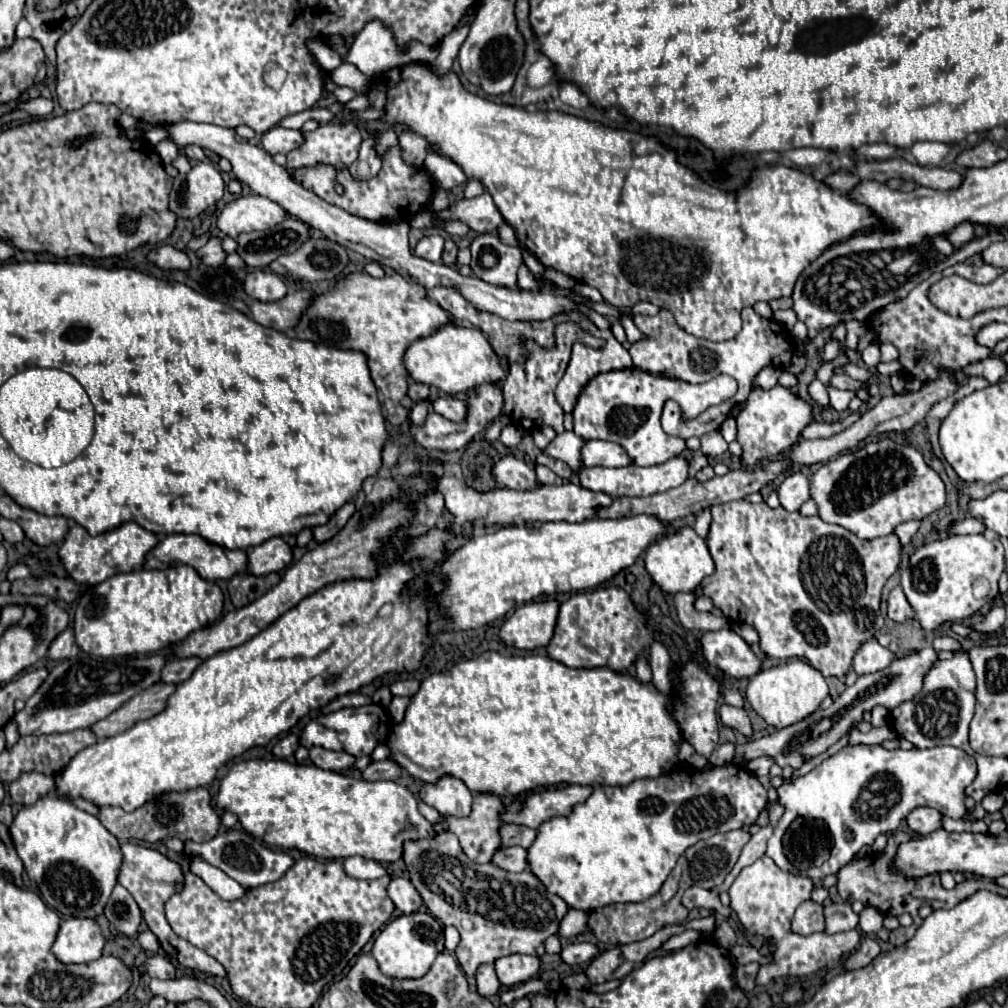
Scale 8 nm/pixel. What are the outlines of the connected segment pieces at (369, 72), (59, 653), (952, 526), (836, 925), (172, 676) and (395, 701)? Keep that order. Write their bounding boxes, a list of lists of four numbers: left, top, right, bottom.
[[348,22,440,76],[48,628,80,660],[948,516,986,534],[824,902,858,934],[162,658,202,684],[388,696,410,724]]

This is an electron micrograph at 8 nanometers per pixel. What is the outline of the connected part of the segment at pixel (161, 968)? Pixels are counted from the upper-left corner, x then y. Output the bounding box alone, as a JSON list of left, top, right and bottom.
[144,956,176,980]

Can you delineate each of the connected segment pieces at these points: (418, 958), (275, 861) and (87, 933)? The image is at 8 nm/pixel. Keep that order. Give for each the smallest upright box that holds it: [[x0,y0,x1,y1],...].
[[372,910,444,978],[184,830,294,890],[52,918,104,964]]

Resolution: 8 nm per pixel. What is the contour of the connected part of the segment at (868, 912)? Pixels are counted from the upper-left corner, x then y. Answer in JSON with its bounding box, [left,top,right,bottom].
[860,908,884,936]

